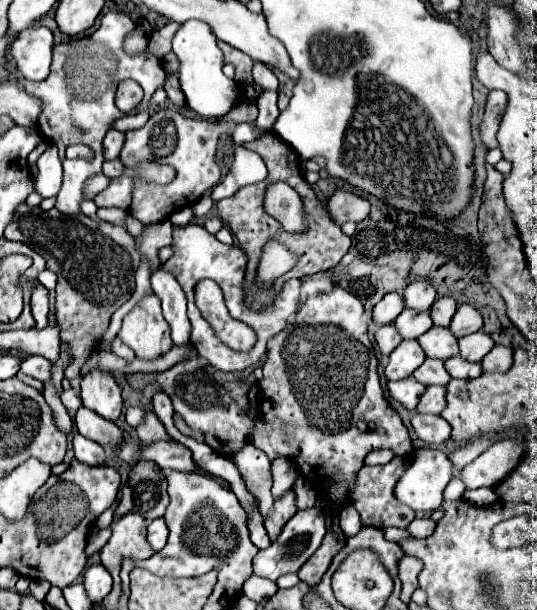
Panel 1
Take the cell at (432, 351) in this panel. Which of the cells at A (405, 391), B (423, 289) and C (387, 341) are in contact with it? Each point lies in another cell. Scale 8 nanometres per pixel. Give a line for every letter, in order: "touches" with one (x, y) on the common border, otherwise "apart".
A: apart
B: apart
C: apart

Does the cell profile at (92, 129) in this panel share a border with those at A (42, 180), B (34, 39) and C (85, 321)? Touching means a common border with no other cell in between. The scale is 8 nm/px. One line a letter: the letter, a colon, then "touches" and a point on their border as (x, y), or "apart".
A: touches (61, 165)
B: touches (47, 75)
C: touches (65, 213)

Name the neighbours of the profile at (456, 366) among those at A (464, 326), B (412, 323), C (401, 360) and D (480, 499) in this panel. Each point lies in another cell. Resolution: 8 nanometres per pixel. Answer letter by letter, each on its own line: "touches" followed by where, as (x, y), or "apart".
A: apart
B: apart
C: apart
D: apart

